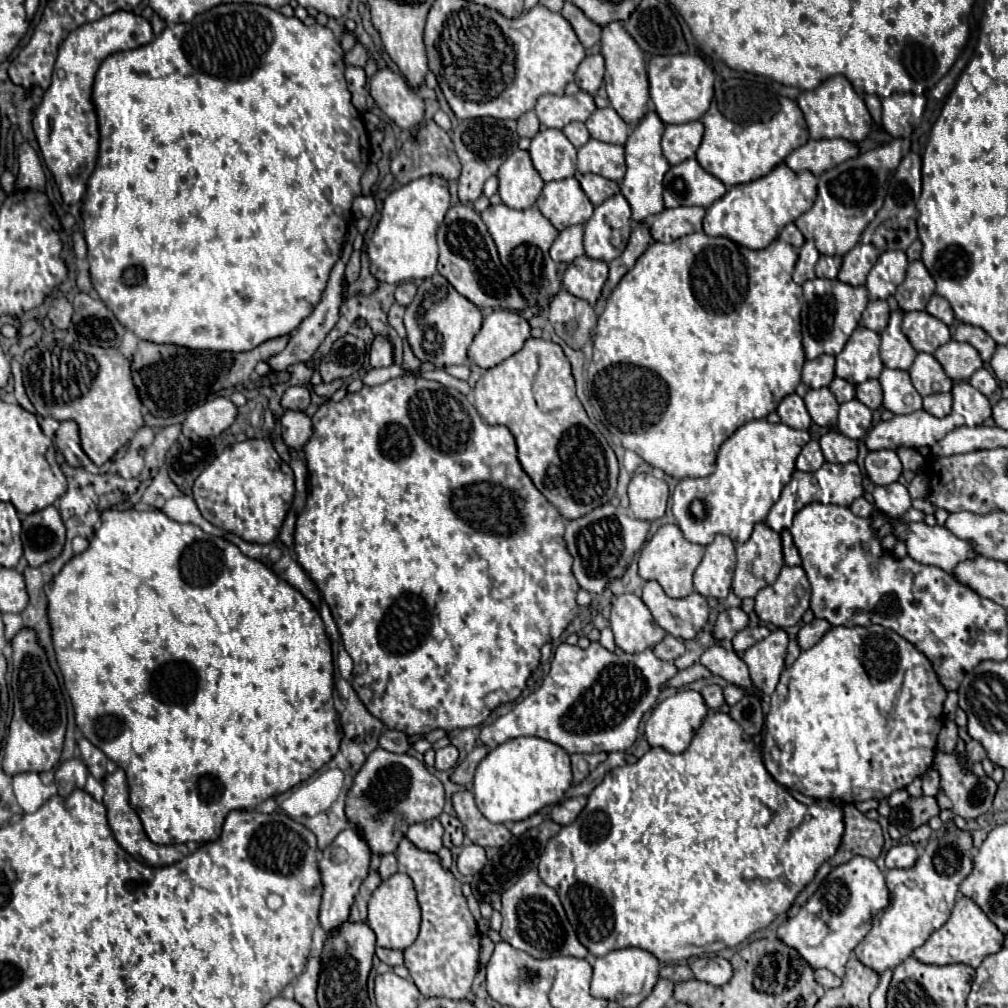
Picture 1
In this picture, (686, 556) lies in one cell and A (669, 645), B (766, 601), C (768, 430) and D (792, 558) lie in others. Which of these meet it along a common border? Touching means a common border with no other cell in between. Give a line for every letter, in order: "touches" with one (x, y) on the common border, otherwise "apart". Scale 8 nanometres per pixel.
A: apart
B: apart
C: touches (686, 538)
D: apart

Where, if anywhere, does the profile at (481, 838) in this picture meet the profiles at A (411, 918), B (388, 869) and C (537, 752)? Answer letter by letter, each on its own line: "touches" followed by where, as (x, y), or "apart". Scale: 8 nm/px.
A: apart
B: apart
C: touches (482, 813)

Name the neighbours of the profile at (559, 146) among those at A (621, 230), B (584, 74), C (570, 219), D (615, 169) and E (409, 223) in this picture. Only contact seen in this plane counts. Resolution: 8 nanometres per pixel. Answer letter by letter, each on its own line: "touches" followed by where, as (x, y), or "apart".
A: apart
B: apart
C: touches (560, 179)
D: touches (576, 161)
E: apart

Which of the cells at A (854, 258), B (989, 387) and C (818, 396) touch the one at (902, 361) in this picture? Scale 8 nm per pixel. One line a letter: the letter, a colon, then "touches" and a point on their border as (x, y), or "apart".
A: apart
B: apart
C: apart

